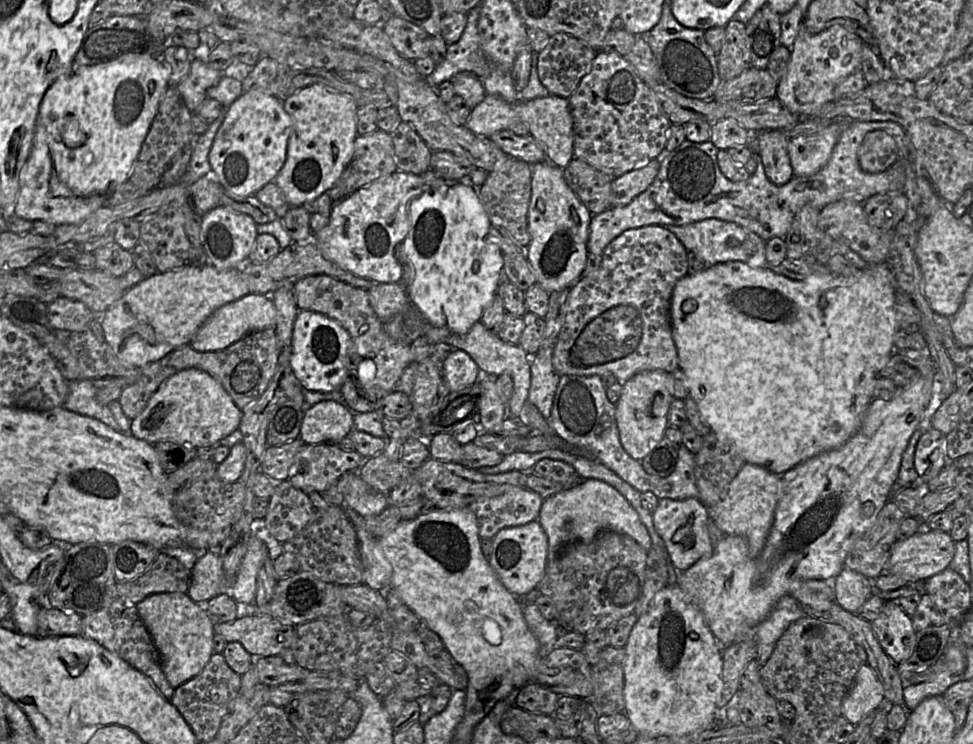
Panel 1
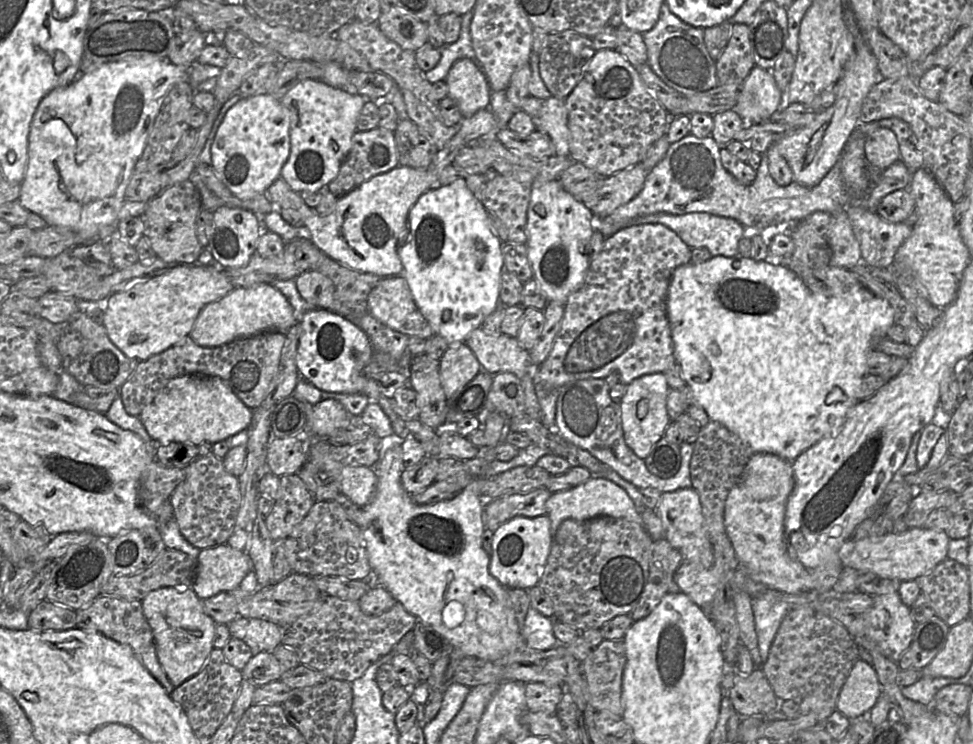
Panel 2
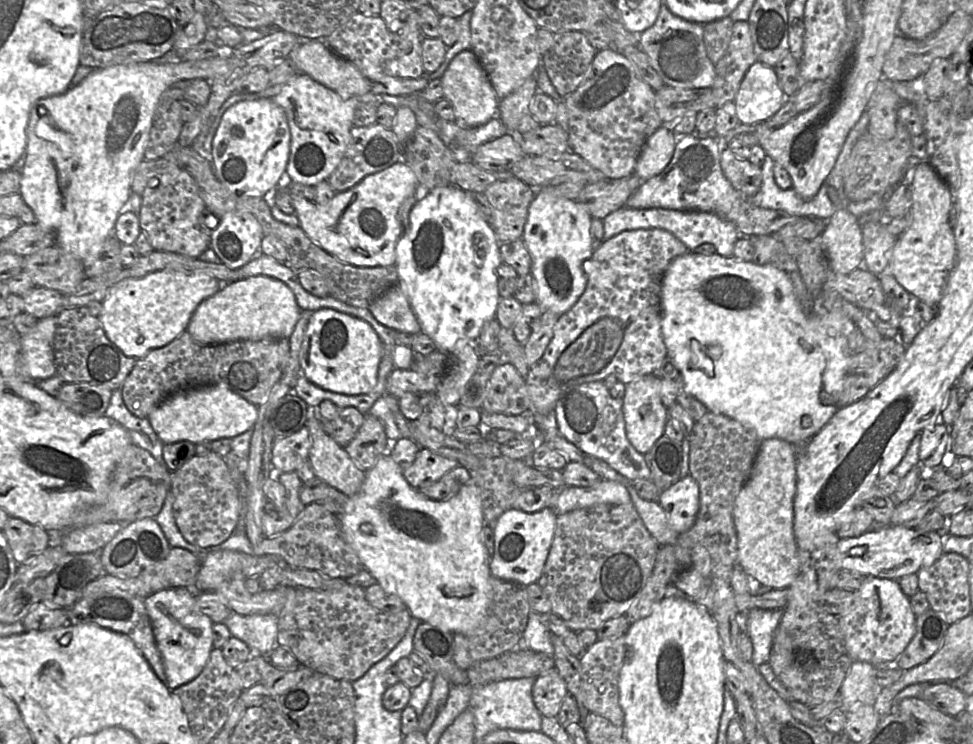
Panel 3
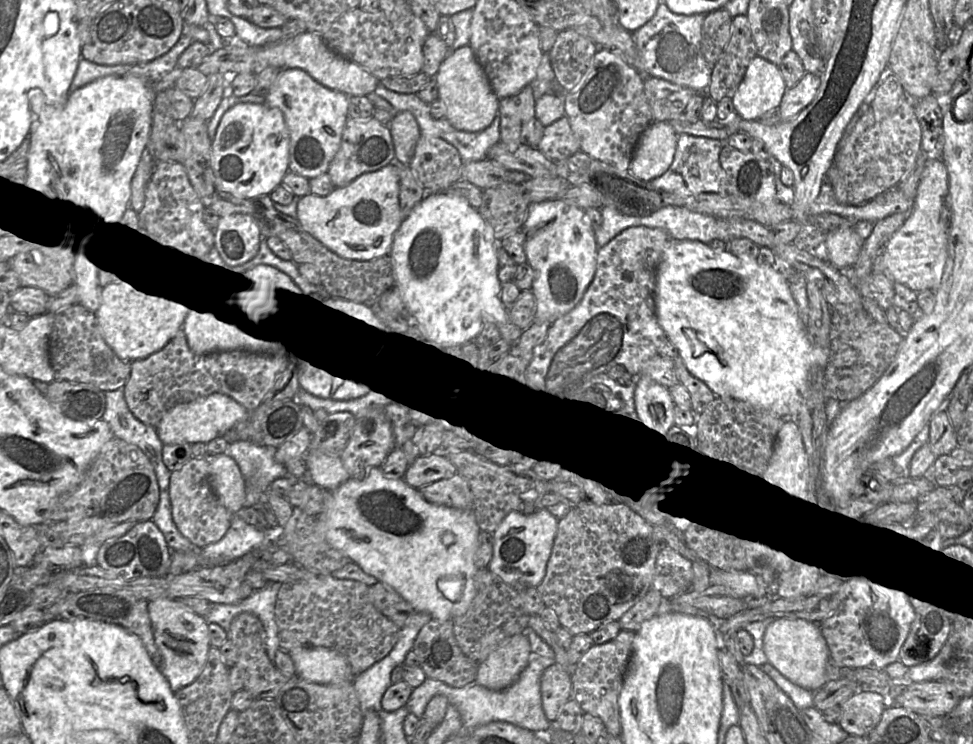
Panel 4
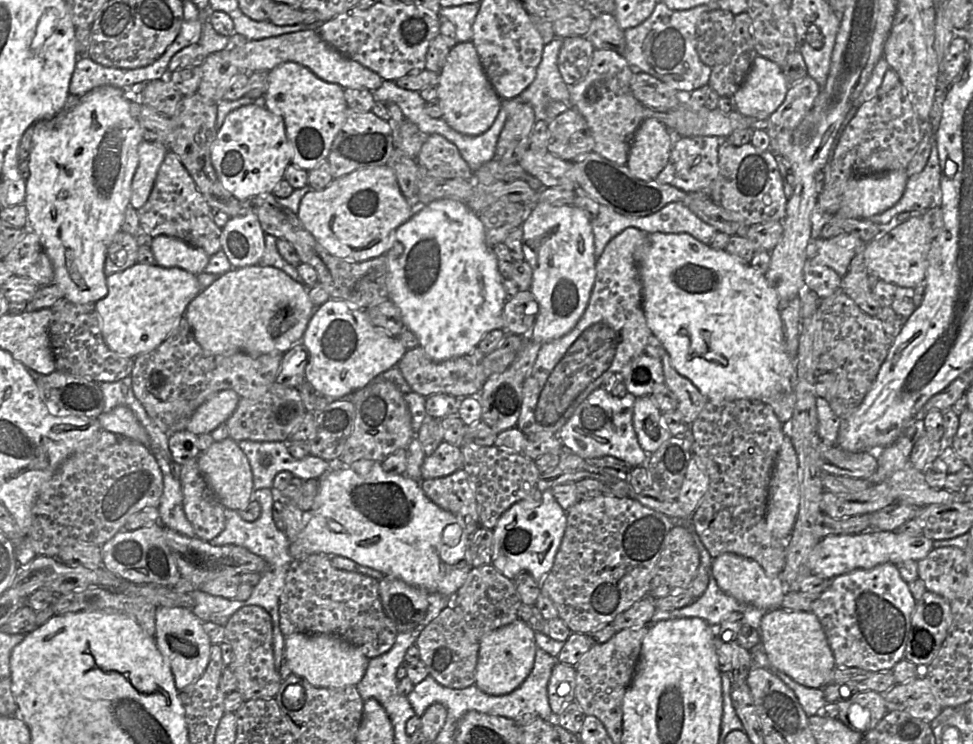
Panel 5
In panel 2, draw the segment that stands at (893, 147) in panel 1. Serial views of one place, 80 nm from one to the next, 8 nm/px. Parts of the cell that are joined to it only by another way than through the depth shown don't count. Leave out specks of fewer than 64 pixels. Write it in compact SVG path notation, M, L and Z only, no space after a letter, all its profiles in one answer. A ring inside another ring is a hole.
M878 128L865 141L865 158L873 169L885 170L900 160L899 143L889 128Z

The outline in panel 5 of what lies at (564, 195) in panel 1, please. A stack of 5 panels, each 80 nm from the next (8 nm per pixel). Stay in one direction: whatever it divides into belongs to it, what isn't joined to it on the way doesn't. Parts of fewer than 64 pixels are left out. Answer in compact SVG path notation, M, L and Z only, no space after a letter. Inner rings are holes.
M537 204L521 228L524 260L532 269L530 292L538 304L533 327L523 336L543 344L569 333L586 310L596 277L594 235L590 220L574 205Z

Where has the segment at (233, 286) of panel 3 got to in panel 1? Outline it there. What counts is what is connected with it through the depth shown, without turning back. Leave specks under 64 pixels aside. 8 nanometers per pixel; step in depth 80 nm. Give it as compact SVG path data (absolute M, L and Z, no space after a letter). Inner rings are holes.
M249 293L213 312L193 336L190 345L199 352L222 350L251 331L275 328L276 317L276 308L269 295Z

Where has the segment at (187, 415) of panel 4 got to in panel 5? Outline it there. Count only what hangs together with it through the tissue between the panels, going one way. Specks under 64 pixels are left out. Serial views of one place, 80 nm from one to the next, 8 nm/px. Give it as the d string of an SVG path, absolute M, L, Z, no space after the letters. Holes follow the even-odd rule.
M221 390L203 402L188 420L185 429L195 435L210 434L235 411L240 397L233 390Z

